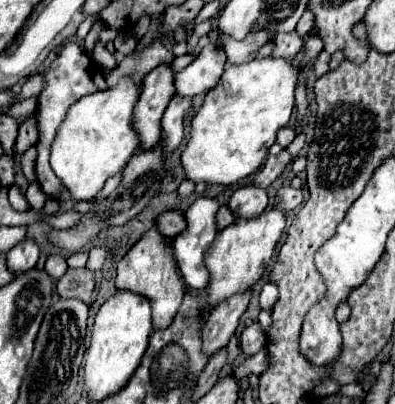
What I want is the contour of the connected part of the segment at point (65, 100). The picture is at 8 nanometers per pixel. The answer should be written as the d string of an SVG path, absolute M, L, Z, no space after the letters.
M68 43L60 55L50 63L50 67L44 71L44 77L46 77L46 89L40 93L38 97L38 109L36 109L36 119L38 119L38 159L36 159L36 179L38 179L38 185L42 187L42 191L52 197L52 199L60 199L62 191L64 191L64 185L62 181L54 175L50 163L48 163L48 157L50 157L50 145L56 137L56 131L58 127L62 125L70 105L74 105L76 101L80 101L82 97L90 95L90 93L96 93L96 91L102 91L106 89L106 81L104 81L104 73L102 73L102 67L98 67L82 47L78 47L76 43Z

